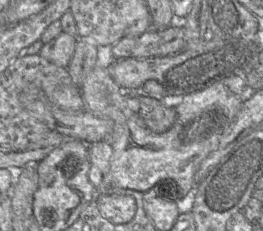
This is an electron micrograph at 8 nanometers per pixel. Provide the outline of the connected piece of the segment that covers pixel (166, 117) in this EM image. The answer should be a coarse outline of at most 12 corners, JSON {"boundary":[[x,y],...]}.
{"boundary":[[137,94],[138,114],[151,131],[163,133],[177,117],[174,107]]}

